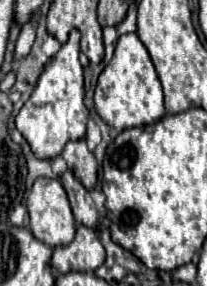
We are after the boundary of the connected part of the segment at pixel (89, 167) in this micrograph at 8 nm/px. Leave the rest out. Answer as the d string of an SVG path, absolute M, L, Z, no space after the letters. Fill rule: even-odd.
M76 140L76 142L68 142L62 158L68 164L68 170L82 182L82 186L86 190L92 190L96 186L98 180L98 164L94 154L88 150L84 140Z

